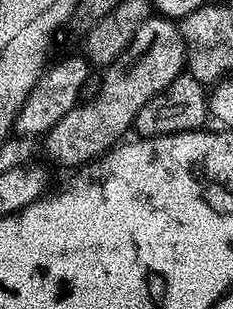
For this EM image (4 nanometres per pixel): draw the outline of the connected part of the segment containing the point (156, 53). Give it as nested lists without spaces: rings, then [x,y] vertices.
[[[150,17],[139,26],[125,51],[104,68],[101,92],[90,103],[82,102],[73,107],[44,136],[50,157],[65,167],[77,169],[105,154],[124,136],[121,134],[125,130],[132,128],[139,109],[143,109],[151,97],[167,89],[185,70],[185,41],[180,26],[172,19]]]

